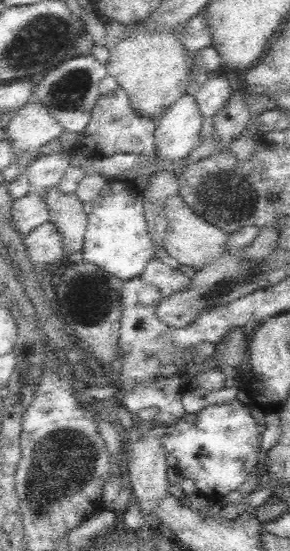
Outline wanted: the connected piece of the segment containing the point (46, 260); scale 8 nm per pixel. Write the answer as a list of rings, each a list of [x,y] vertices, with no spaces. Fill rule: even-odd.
[[[50,221],[42,223],[40,227],[36,227],[32,233],[24,237],[24,249],[34,269],[46,267],[50,263],[58,263],[64,257],[62,235],[58,233],[56,225]]]

